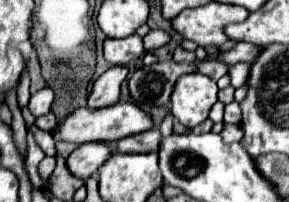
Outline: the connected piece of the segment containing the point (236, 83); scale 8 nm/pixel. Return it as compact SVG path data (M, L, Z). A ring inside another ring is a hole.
M237 63L229 68L228 74L230 77L230 84L235 88L241 87L247 80L250 71L250 64Z

